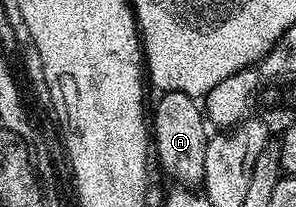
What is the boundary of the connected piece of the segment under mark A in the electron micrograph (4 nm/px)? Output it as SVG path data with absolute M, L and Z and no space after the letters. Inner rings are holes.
M166 92L159 97L156 113L150 116L150 136L154 141L154 156L160 159L164 172L180 186L200 186L204 182L206 146L210 139L206 116L197 97L181 92Z

